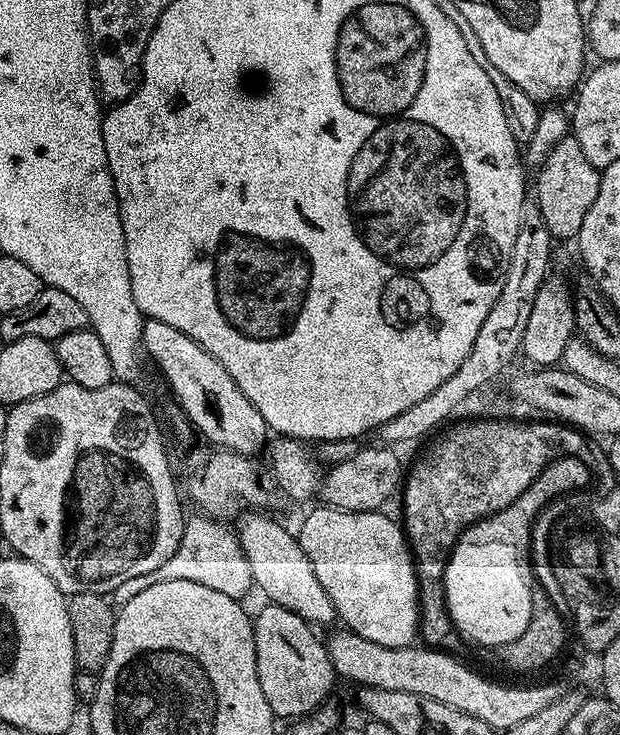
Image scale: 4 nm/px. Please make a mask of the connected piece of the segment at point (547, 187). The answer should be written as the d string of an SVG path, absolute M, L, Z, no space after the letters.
M568 134L560 140L544 163L539 165L536 176L536 193L534 199L541 210L541 217L553 238L559 236L579 237L582 218L586 218L586 210L594 206L594 198L598 198L600 172L590 162L586 162L586 154L582 154L582 146L578 146L575 136Z

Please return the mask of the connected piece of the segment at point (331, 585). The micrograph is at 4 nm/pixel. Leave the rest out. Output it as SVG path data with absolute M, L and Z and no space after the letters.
M319 507L305 518L298 539L314 566L314 574L318 574L318 582L322 582L322 590L326 590L330 602L334 602L337 617L345 620L351 631L370 642L378 642L378 646L409 647L418 636L418 593L416 569L403 527L380 510L338 512L335 508Z

